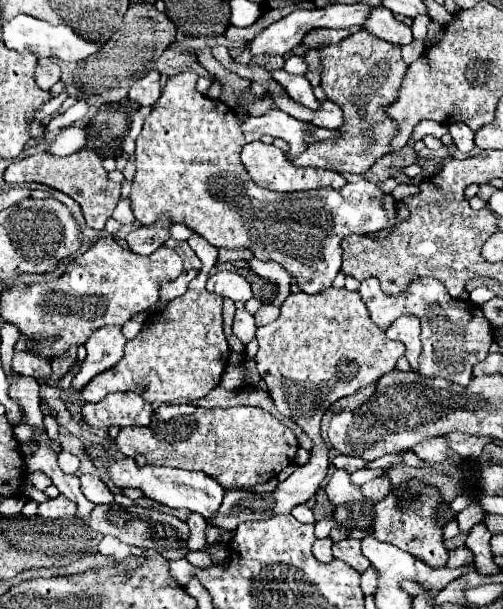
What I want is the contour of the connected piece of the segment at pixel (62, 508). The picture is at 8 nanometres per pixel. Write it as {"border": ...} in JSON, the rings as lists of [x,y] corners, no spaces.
{"border":[[[64,495],[50,499],[42,505],[38,505],[38,517],[40,519],[68,519],[76,513],[76,503],[68,501]]]}

